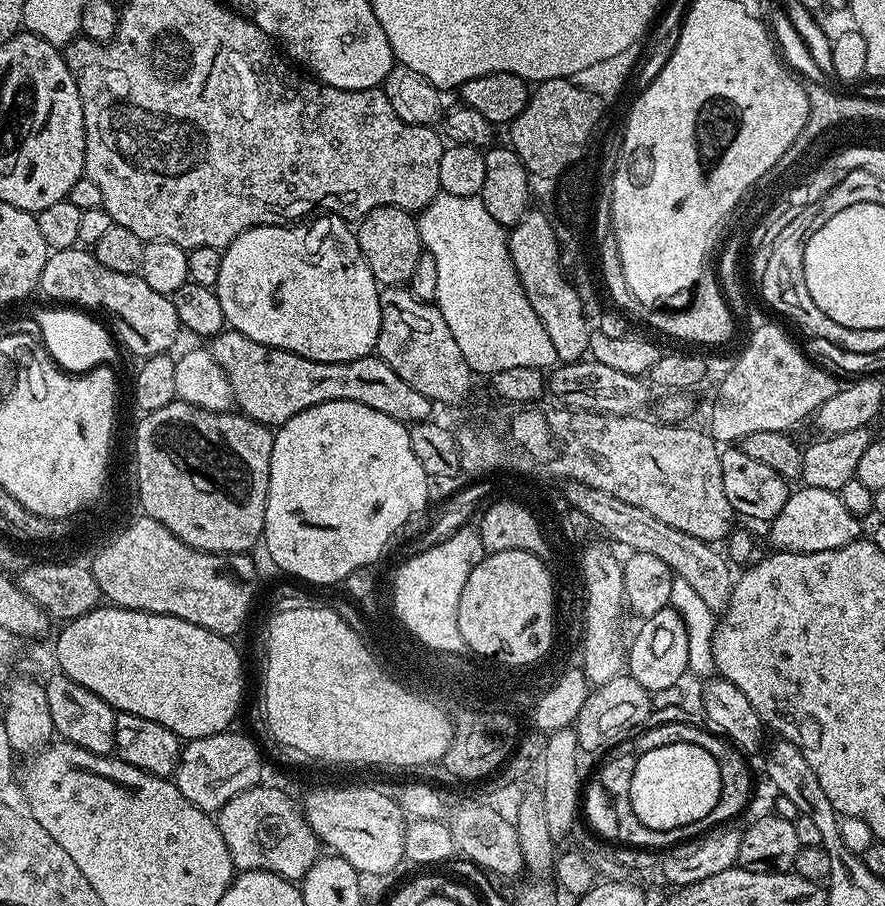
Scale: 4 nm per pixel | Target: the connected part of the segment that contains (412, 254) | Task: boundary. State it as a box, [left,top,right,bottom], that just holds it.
[355,206,422,286]

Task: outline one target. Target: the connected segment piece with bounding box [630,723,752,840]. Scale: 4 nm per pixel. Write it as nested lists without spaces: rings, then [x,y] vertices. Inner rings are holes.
[[[654,724],[645,727],[631,737],[630,745],[632,744],[632,747],[630,748],[633,753],[649,752],[660,744],[693,744],[694,746],[702,746],[702,750],[706,750],[718,762],[718,770],[722,778],[720,797],[714,806],[714,810],[710,810],[710,814],[706,814],[706,818],[688,826],[688,833],[686,834],[688,840],[697,839],[701,834],[708,832],[709,829],[727,825],[729,823],[727,820],[731,816],[738,815],[747,806],[748,791],[752,788],[752,772],[748,769],[748,764],[744,761],[747,759],[742,755],[740,749],[729,743],[725,737],[709,730],[707,727],[704,727],[704,729],[695,728],[692,724]]]

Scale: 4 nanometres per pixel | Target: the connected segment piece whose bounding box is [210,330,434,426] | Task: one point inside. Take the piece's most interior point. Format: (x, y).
(270, 385)

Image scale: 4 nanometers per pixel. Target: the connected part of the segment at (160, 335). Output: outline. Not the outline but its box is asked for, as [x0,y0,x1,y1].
[38,246,182,358]

